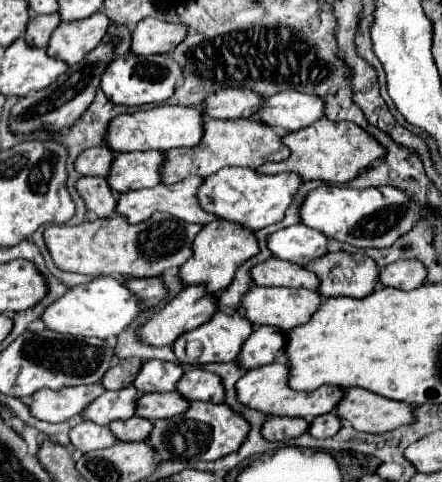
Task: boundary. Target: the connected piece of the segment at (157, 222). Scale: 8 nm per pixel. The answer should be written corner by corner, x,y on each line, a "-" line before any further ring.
115,214
111,218
99,218
83,222
79,226
49,226
45,230
45,242
53,256
53,262
61,270
111,276
123,274
133,278
159,276
167,268
179,268
193,256
193,240
201,230
199,224
189,224
171,214
155,214
141,224
129,224
125,216

